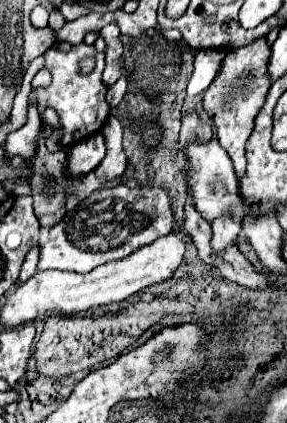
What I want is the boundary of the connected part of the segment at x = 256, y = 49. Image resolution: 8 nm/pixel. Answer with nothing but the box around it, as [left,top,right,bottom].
[203,38,269,176]

